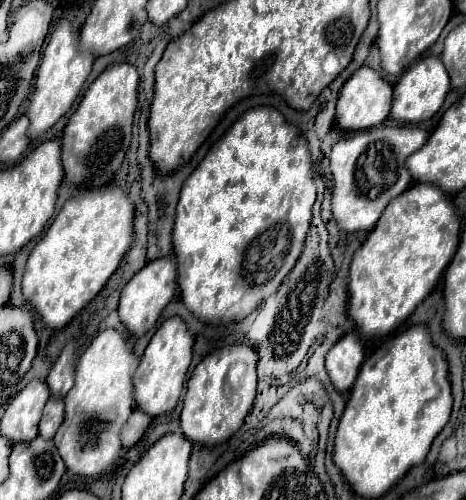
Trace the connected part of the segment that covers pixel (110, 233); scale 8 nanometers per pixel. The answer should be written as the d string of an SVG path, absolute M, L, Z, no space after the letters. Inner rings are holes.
M115 184L81 190L69 198L47 234L33 248L25 276L23 296L49 328L63 328L111 278L135 240L135 206L129 194Z

